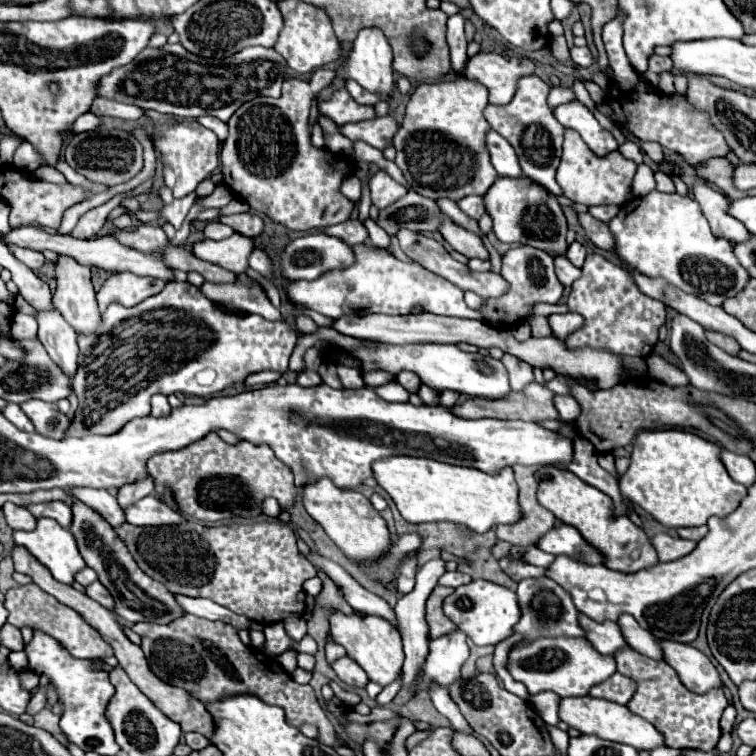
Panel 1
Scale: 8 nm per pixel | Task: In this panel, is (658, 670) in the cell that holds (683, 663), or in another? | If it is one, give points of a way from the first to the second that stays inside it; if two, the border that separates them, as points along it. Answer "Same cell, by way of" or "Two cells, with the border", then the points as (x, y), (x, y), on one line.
Two cells, with the border (663, 660), (676, 670), (680, 681), (690, 691), (701, 695), (713, 690), (722, 690)

